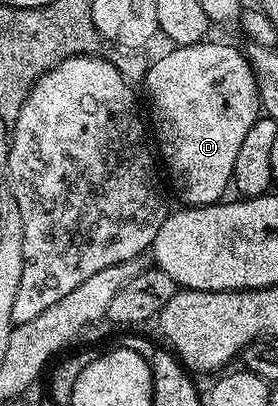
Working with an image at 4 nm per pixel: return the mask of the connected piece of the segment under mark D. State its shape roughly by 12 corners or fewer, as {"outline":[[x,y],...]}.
{"outline":[[230,44],[146,72],[152,136],[186,206],[217,204],[260,118]]}

